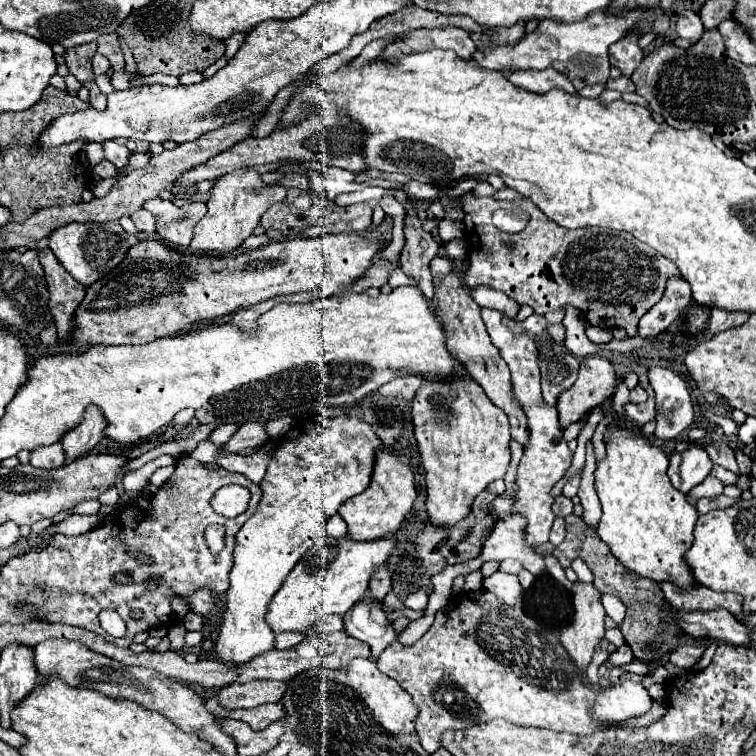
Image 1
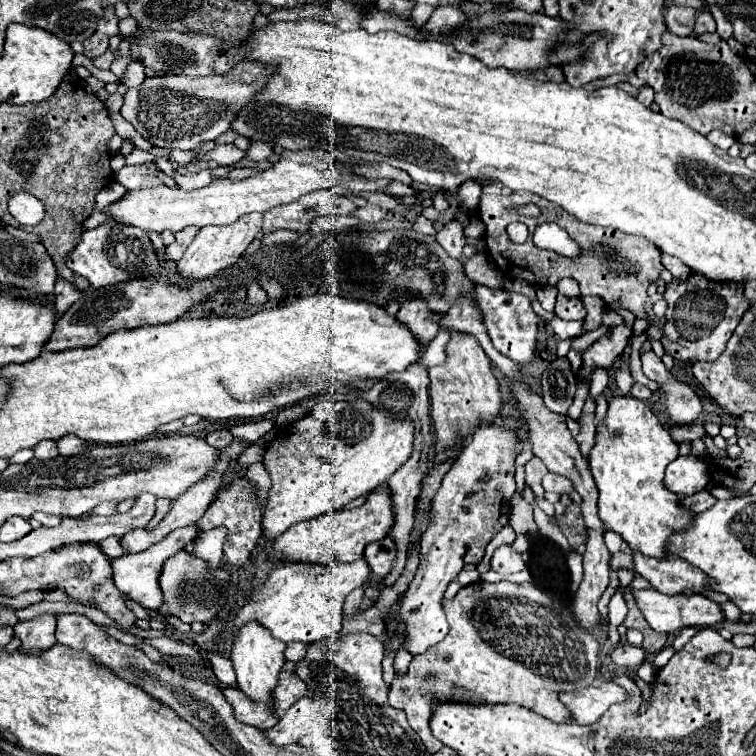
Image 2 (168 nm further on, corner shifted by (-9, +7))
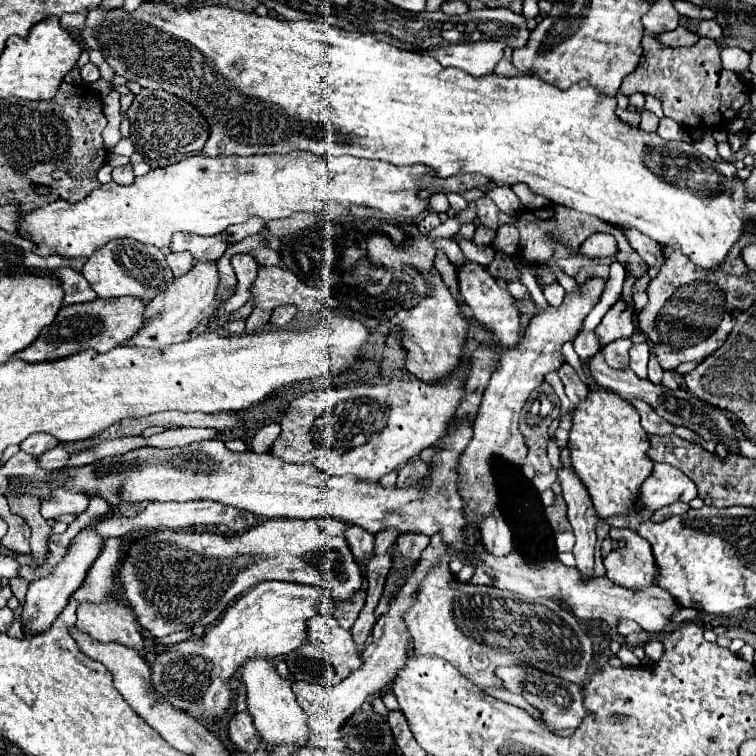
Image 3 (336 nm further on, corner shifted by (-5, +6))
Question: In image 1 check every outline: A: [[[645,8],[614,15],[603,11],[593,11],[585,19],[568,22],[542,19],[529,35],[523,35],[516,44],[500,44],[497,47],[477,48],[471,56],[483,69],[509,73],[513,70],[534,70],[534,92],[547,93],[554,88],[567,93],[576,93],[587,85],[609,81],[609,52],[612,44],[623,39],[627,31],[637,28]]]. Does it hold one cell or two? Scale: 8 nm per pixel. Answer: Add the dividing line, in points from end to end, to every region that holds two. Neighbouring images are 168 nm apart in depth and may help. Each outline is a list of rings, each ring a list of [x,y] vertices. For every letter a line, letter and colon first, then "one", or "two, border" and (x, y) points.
A: two, border (534, 71), (549, 68), (559, 70), (577, 91)

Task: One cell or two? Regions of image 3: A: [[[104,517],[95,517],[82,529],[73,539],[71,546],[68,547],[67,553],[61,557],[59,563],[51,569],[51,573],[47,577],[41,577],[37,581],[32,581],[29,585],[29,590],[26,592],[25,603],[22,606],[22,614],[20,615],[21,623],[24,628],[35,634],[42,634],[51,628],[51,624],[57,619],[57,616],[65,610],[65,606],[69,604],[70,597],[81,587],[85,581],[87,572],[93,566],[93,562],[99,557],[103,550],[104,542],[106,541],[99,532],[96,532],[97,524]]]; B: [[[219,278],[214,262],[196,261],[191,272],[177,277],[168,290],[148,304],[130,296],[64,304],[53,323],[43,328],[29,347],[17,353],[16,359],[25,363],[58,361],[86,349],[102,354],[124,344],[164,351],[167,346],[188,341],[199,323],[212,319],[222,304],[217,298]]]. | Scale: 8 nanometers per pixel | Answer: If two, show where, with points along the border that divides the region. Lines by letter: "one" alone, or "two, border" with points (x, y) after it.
A: one
B: two, border (146, 304), (143, 311), (143, 322), (134, 335), (126, 341), (127, 343)

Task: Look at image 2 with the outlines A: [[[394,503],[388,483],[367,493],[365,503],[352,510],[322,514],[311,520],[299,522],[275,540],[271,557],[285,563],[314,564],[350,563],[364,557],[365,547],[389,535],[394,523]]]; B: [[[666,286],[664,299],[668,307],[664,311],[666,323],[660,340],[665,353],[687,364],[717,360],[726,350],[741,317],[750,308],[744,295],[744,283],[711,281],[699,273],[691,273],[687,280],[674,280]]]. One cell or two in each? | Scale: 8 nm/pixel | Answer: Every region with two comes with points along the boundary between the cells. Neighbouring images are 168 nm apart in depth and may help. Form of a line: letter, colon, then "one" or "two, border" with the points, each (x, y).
A: one
B: one

